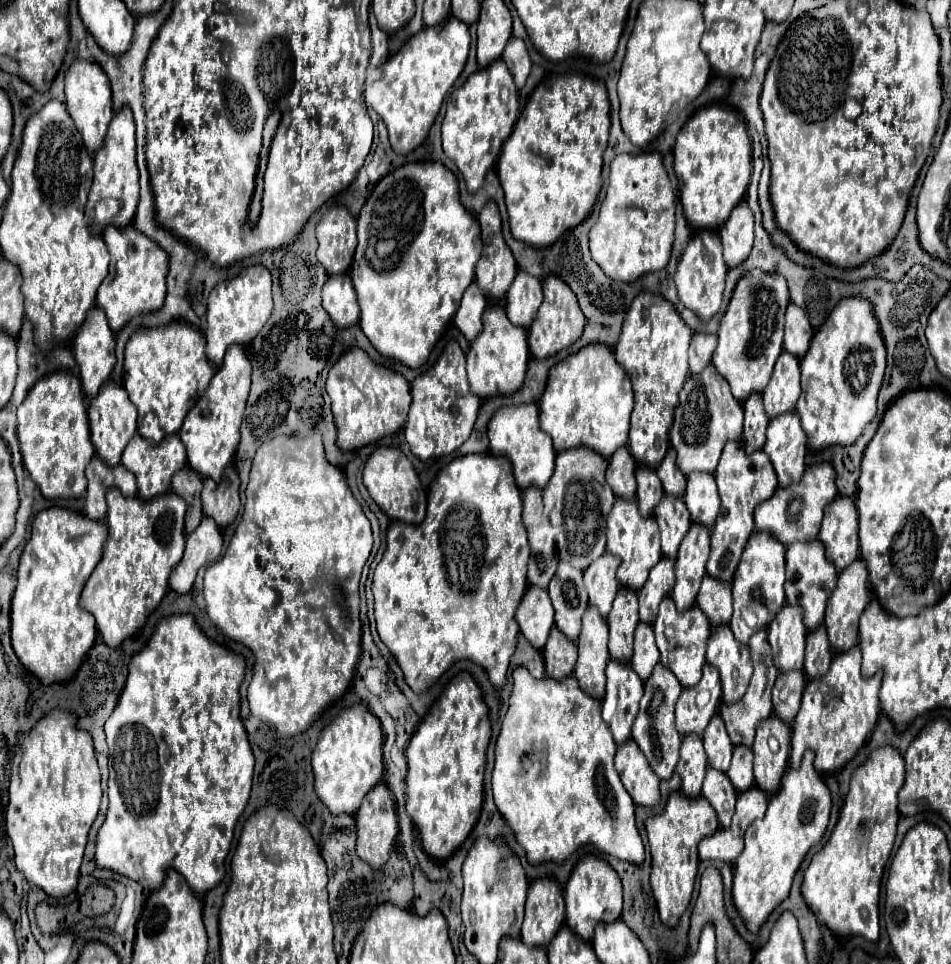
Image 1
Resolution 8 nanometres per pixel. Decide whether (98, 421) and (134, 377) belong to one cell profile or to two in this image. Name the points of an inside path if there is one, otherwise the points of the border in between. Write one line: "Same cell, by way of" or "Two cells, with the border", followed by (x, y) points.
Two cells, with the border (121, 383), (127, 392), (129, 401), (131, 401), (138, 413), (137, 434)

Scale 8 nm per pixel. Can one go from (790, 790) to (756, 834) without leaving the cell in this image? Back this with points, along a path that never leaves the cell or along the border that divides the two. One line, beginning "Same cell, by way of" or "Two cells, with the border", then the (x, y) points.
Same cell, by way of (786, 830), (762, 836)

